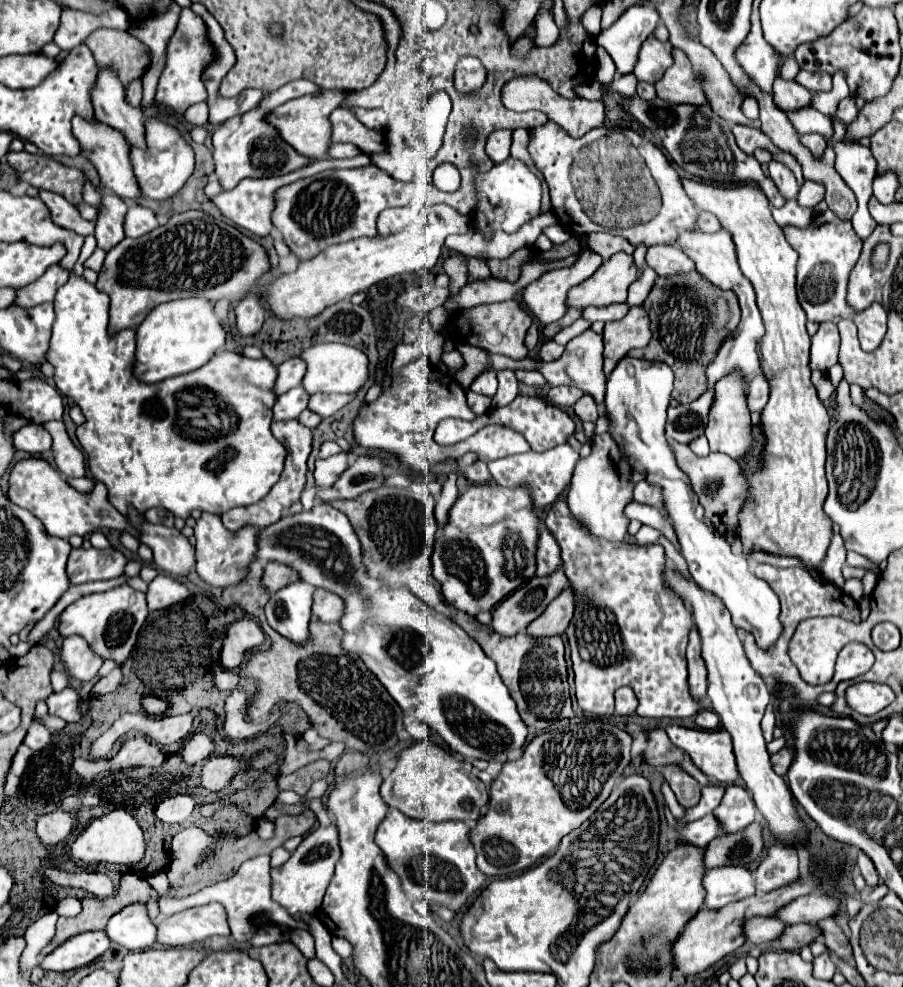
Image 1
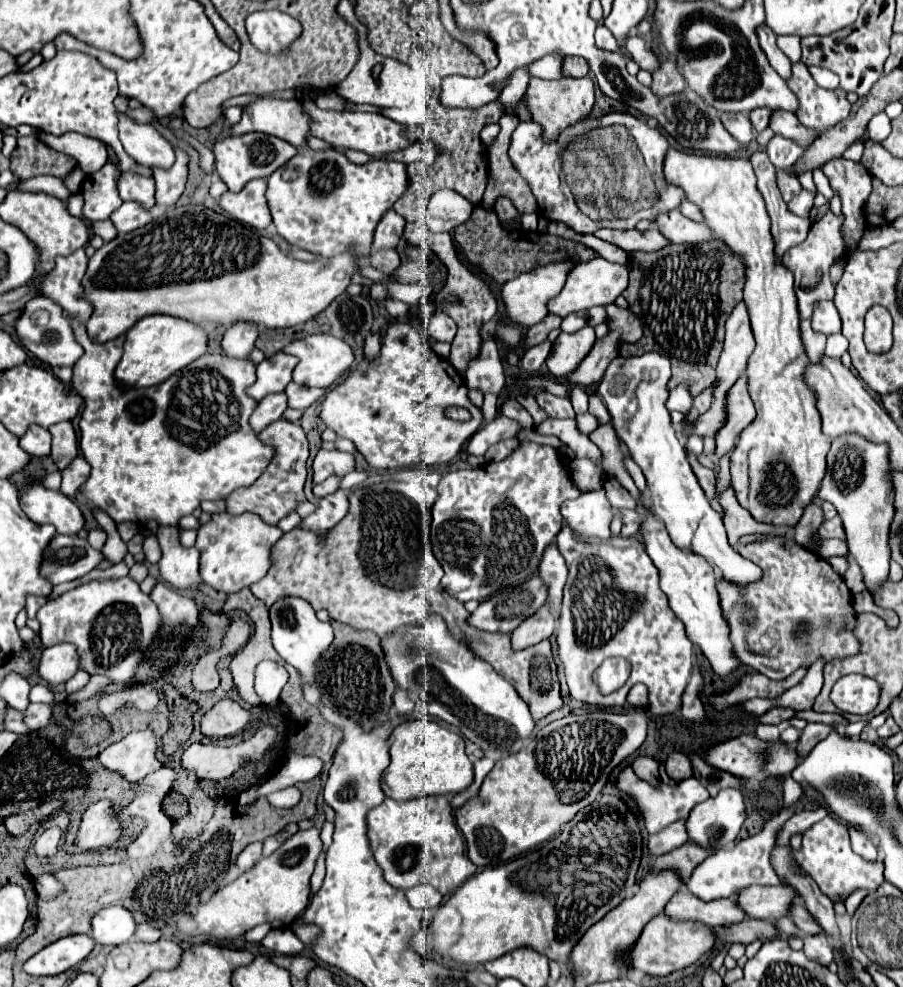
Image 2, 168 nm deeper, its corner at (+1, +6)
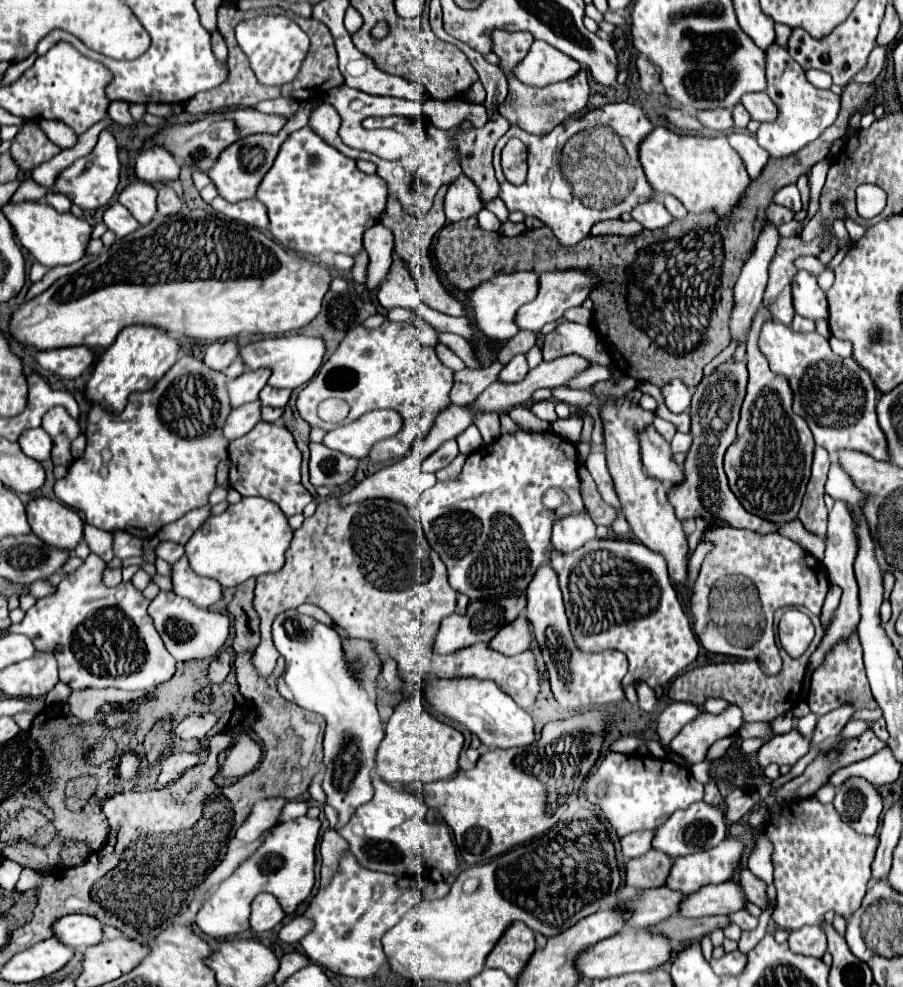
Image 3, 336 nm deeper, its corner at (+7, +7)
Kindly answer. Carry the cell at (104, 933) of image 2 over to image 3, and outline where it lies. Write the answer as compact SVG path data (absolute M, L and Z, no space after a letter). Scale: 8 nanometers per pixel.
M67 915L53 925L55 937L71 947L89 947L103 941L103 923L91 915Z

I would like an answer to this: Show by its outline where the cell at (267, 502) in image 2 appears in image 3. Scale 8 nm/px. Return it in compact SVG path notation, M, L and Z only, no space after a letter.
M259 421L247 435L231 443L231 487L241 497L263 497L279 505L285 517L303 513L305 505L313 501L309 491L301 485L301 451L295 445L291 431L281 423Z

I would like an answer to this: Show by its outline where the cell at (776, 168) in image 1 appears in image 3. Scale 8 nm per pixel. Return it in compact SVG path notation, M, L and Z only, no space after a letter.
M771 45L767 49L767 95L773 99L773 103L779 109L779 117L773 123L763 123L757 131L757 143L773 157L787 157L807 143L815 141L829 125L835 123L839 109L841 109L841 97L833 91L821 91L815 89L807 77L801 65L791 59L787 49L779 49L779 45Z

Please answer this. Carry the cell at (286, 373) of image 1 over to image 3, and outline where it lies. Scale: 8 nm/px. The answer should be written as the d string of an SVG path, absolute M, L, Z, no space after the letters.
M257 369L257 371L245 371L243 375L231 379L227 383L231 405L239 407L259 399L259 391L267 385L269 377L271 377L271 369Z

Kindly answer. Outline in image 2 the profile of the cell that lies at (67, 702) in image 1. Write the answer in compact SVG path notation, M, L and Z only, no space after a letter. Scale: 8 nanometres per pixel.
M29 704L23 710L23 722L27 724L29 730L39 730L45 724L49 724L51 718L51 706L49 704Z

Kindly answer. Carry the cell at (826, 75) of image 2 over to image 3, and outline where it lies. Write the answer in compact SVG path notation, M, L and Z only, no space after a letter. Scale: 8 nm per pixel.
M809 69L805 71L807 79L811 81L811 85L815 85L817 89L831 89L831 75L829 73L823 73L823 71L817 71L817 69Z

